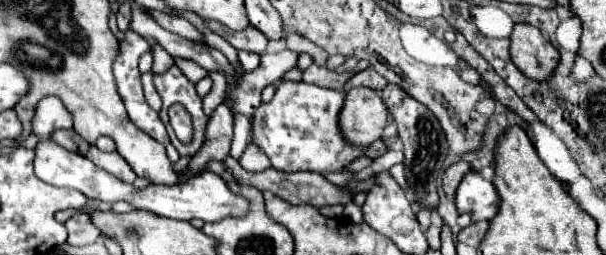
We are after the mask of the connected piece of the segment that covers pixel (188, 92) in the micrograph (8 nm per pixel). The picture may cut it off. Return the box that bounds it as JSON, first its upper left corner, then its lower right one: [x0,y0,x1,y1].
[155,65,209,157]

